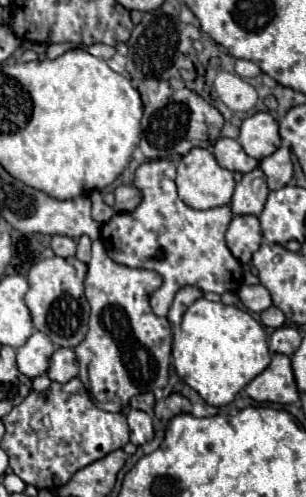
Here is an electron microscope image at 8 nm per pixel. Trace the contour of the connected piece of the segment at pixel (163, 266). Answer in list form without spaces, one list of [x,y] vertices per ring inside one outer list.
[[[158,159],[148,161],[136,169],[134,185],[142,191],[142,203],[130,213],[116,213],[102,225],[102,243],[112,261],[150,269],[162,277],[162,287],[152,293],[152,311],[164,317],[172,305],[178,289],[190,285],[204,293],[236,293],[242,285],[242,267],[226,247],[224,233],[232,221],[232,209],[214,207],[208,211],[196,211],[188,207],[176,193],[176,167],[172,161]]]

